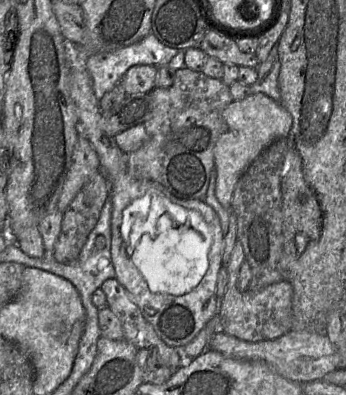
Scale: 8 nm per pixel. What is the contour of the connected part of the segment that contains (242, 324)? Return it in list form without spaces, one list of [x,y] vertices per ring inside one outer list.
[[[237,239],[227,265],[229,276],[227,289],[219,304],[220,330],[249,342],[274,340],[292,329],[293,287],[288,281],[280,281],[259,291],[239,291],[237,280],[240,267],[244,261],[244,249]]]

